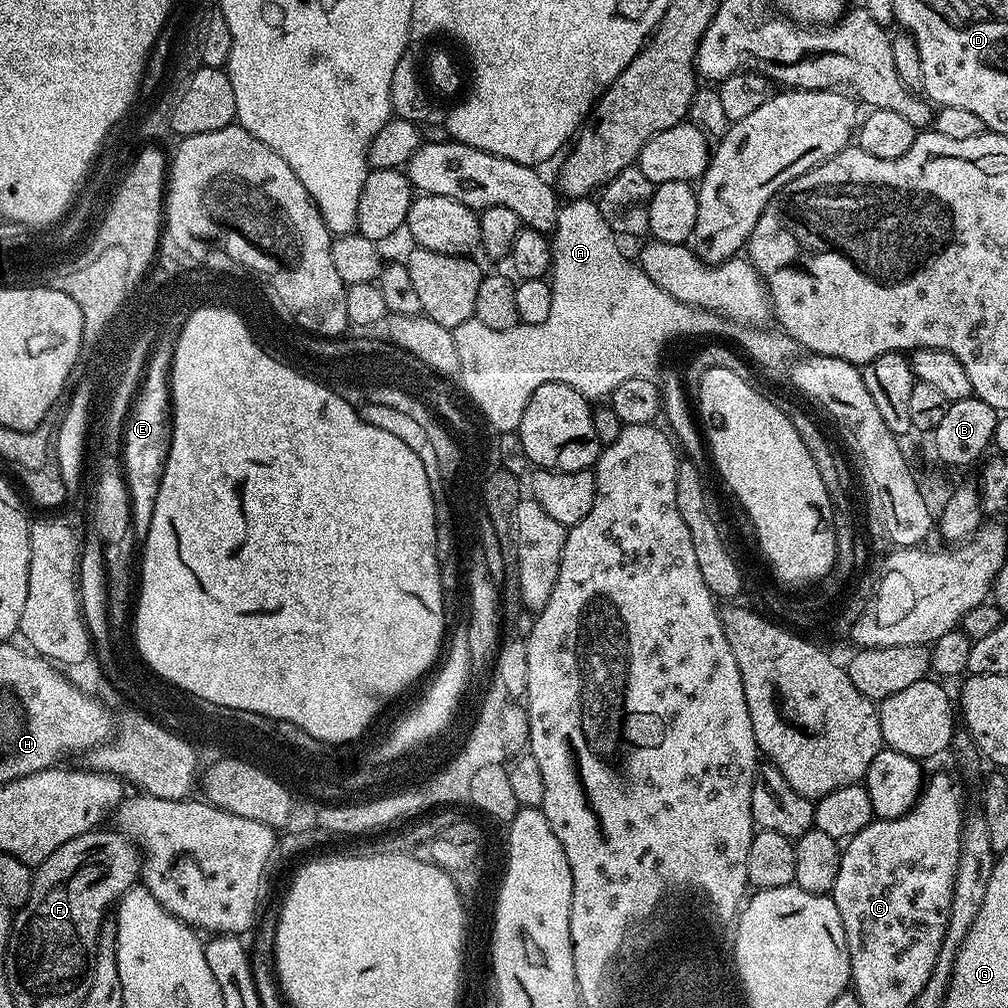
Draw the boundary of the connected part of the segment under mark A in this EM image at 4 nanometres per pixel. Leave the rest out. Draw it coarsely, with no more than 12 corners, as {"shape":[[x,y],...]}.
{"shape":[[595,199],[559,205],[546,322],[453,331],[487,427],[590,402],[725,317],[658,290]]}

